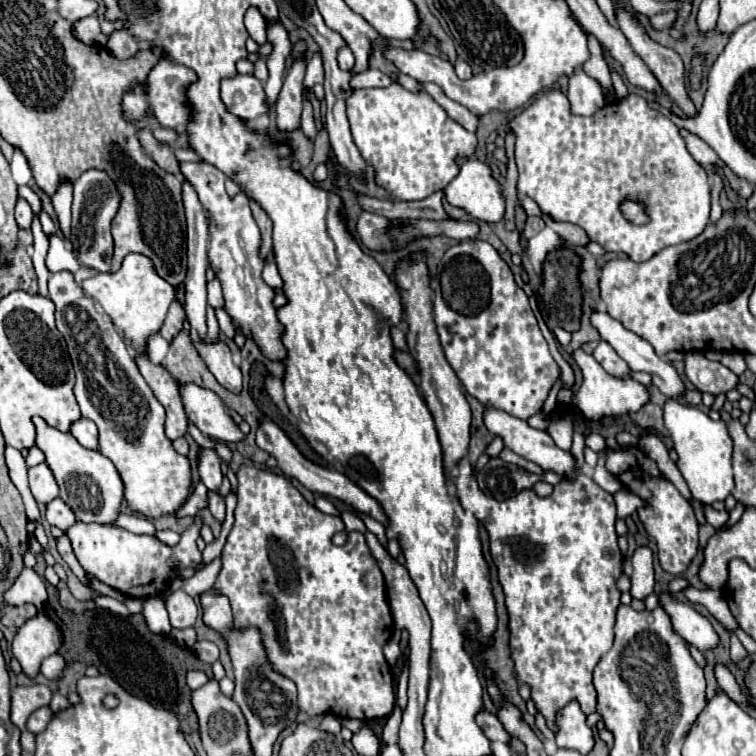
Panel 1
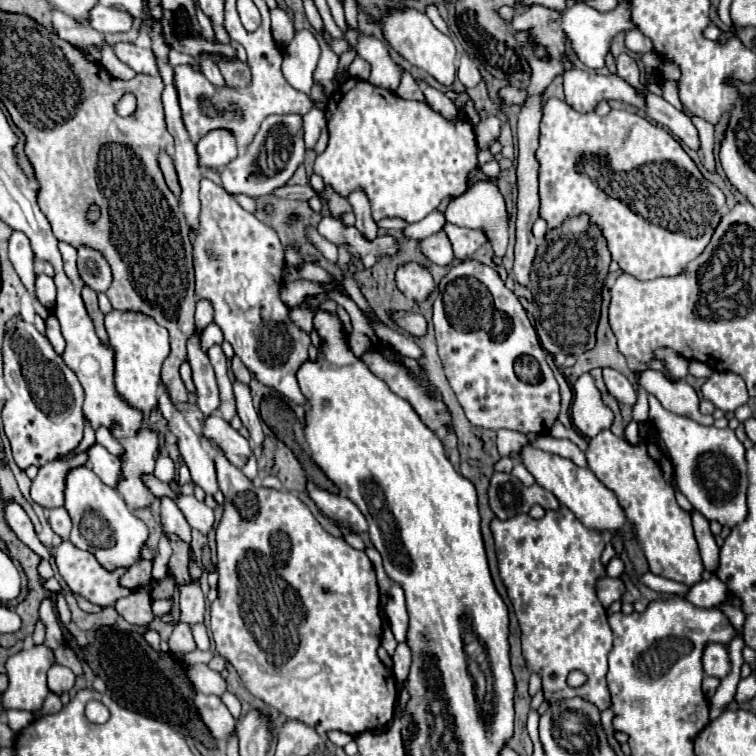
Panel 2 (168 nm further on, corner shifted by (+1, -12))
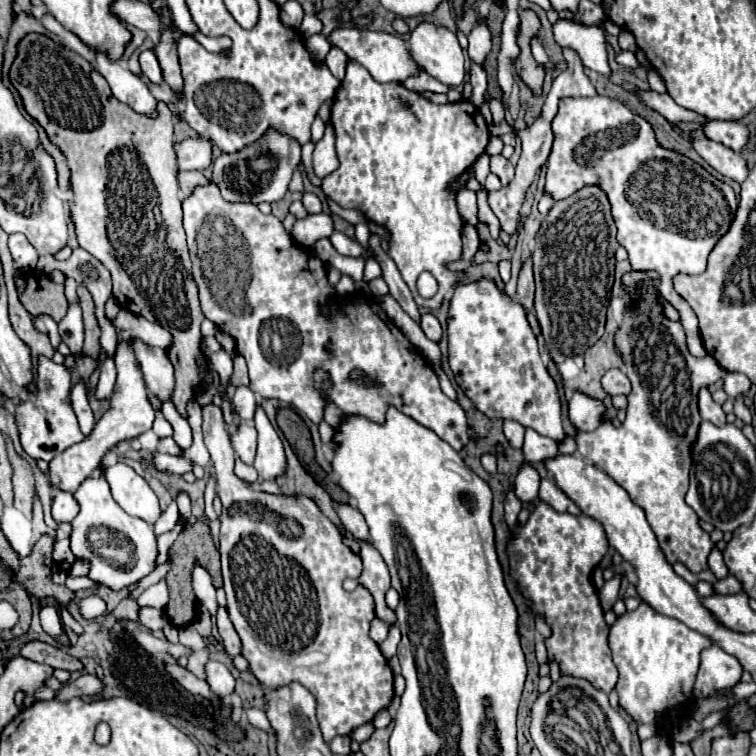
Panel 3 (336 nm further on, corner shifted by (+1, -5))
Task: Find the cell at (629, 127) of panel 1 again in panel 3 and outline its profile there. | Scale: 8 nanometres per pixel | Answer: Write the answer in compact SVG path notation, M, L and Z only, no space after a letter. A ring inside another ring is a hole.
M596 95L592 99L564 97L558 105L556 117L552 119L552 133L554 143L546 163L544 191L552 195L554 201L560 201L580 191L584 185L600 185L600 189L604 189L612 207L614 223L618 227L618 243L628 251L632 269L654 269L662 275L662 279L666 279L666 299L680 311L680 319L686 329L688 351L694 357L706 357L706 349L698 331L698 319L688 303L672 289L672 277L678 273L696 275L706 269L708 253L728 231L738 207L738 199L732 187L706 173L704 167L700 167L686 155L662 147L654 135L652 125L644 117L634 115L618 99L602 95Z

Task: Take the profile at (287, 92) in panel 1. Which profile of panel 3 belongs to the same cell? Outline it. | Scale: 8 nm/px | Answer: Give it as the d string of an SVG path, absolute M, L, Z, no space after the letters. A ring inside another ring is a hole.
M268 129L260 141L240 149L238 153L222 153L214 159L212 165L212 181L220 187L222 197L226 201L280 201L288 191L288 183L292 179L294 169L300 163L300 143L294 137L284 137L278 129Z

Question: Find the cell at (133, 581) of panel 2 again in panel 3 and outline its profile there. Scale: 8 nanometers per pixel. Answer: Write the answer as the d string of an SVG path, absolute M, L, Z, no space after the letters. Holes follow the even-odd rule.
M68 577L66 579L66 587L72 589L72 591L80 591L80 589L86 589L86 591L92 591L94 587L100 587L100 583L92 581L90 577Z

